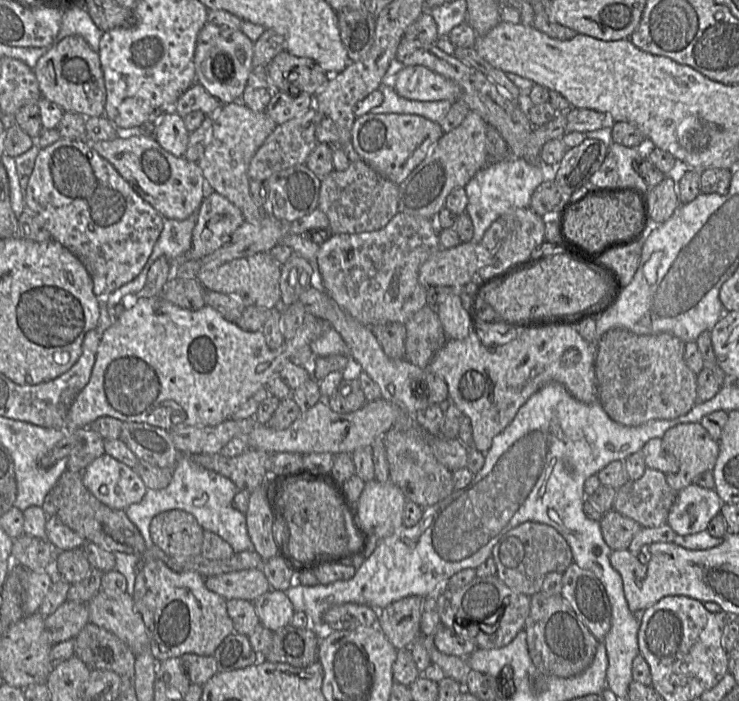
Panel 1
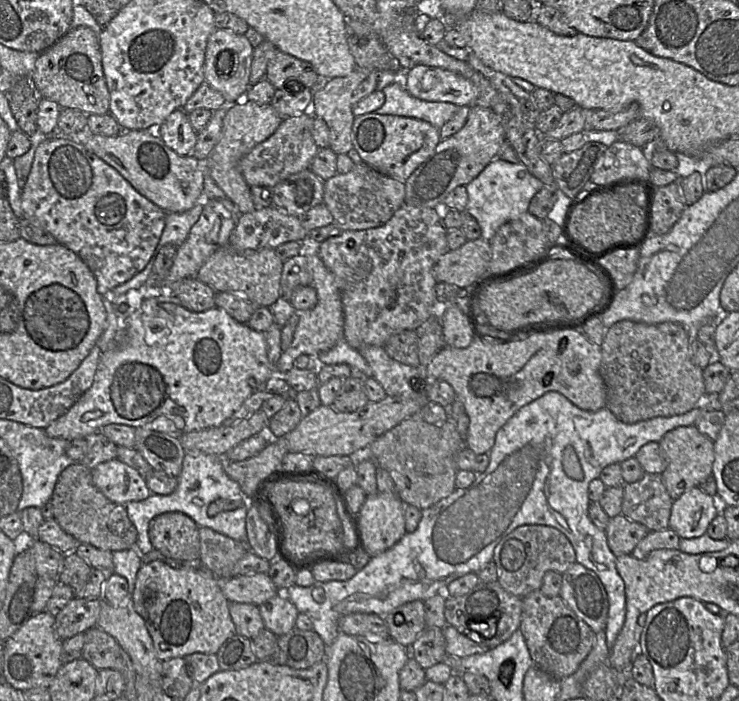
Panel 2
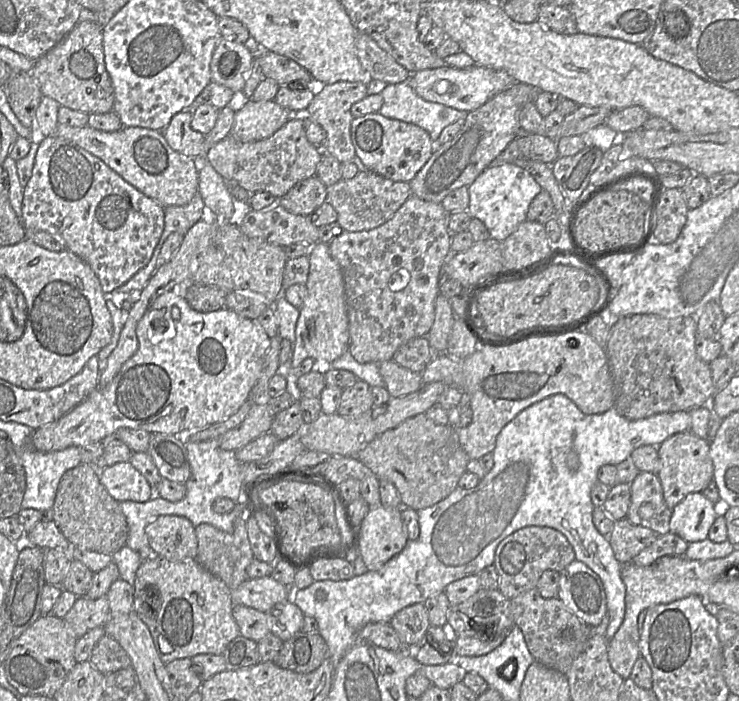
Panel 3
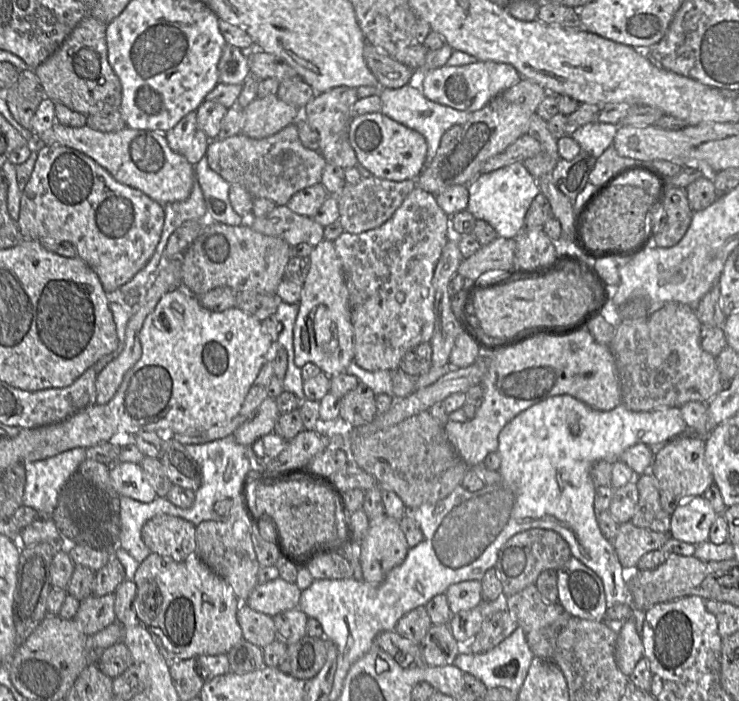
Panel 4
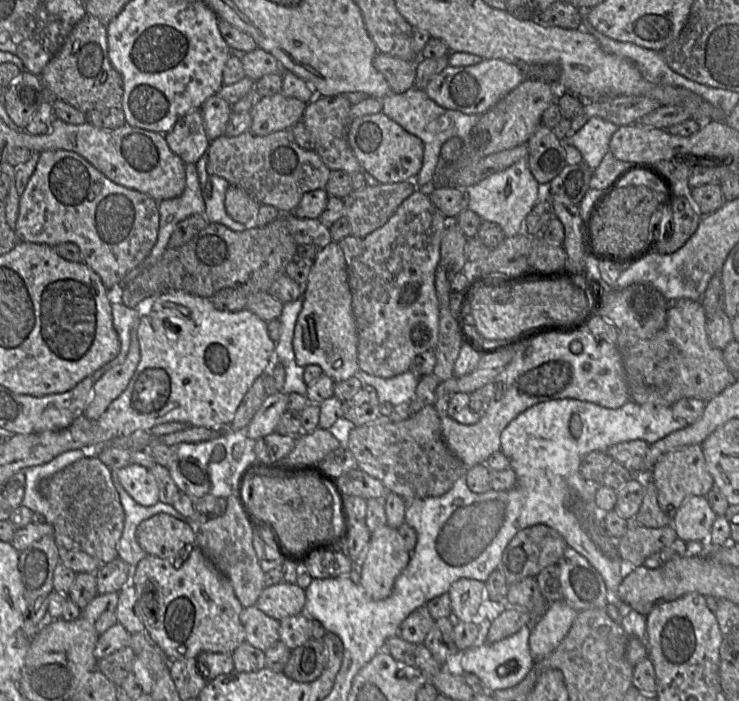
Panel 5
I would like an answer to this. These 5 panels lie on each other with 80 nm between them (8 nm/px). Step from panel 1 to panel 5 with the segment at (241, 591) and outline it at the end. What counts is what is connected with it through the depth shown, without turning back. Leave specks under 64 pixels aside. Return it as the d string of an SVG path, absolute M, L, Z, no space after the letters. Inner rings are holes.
M282 581L279 584L265 587L255 606L267 616L280 622L285 618L304 613L305 603L304 589L296 583Z

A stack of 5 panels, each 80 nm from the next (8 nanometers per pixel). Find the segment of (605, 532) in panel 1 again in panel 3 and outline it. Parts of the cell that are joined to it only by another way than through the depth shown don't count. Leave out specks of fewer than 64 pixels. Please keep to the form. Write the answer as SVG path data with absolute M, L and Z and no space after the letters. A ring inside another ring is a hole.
M623 518L614 522L608 540L616 559L624 565L633 562L657 537L658 534L653 530L632 524L627 518Z

